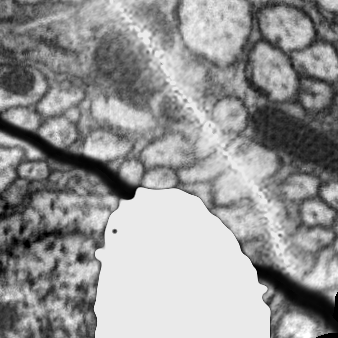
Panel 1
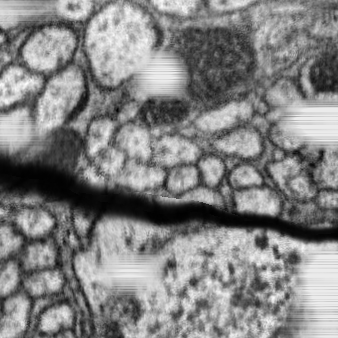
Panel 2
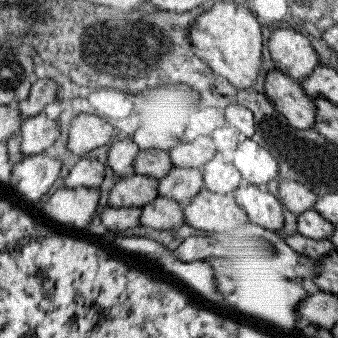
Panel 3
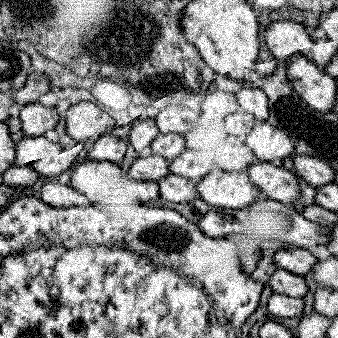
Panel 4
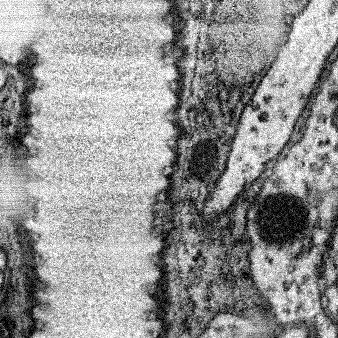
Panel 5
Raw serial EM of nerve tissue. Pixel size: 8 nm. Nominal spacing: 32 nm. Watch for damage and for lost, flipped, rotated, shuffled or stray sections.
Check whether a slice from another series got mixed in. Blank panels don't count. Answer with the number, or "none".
5

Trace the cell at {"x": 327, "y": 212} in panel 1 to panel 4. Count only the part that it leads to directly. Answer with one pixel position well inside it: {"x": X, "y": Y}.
{"x": 332, "y": 198}

